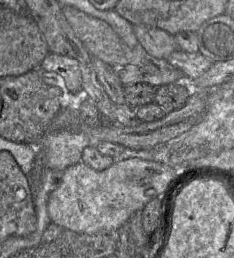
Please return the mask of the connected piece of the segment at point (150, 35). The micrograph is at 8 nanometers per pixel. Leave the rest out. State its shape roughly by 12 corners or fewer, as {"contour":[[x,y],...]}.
{"contour":[[144,25],[134,26],[146,54],[165,61],[180,50],[175,36]]}

